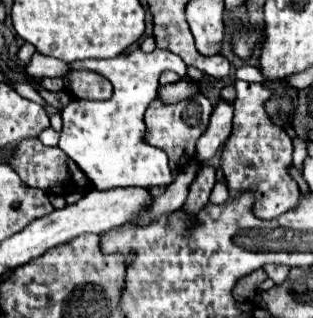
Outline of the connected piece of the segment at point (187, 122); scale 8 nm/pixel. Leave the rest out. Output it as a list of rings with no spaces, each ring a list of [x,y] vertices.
[[[195,95],[193,99],[185,99],[175,105],[167,105],[159,97],[149,103],[149,107],[145,111],[145,125],[147,125],[145,141],[167,153],[173,175],[177,175],[189,161],[195,159],[195,141],[205,131],[211,111],[213,111],[213,105],[205,95]]]

